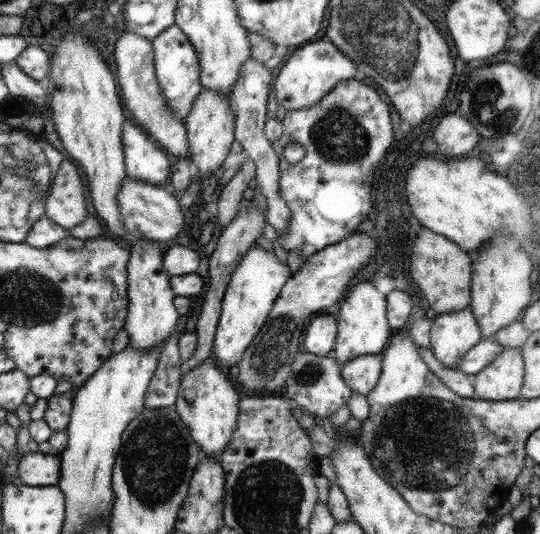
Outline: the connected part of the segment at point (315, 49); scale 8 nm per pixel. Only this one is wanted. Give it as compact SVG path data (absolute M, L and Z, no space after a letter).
M327 40L305 44L283 63L278 74L275 75L275 82L272 85L277 104L287 111L309 108L311 105L318 104L319 100L341 80L353 78L355 71L356 67L353 62L349 58L345 58Z

